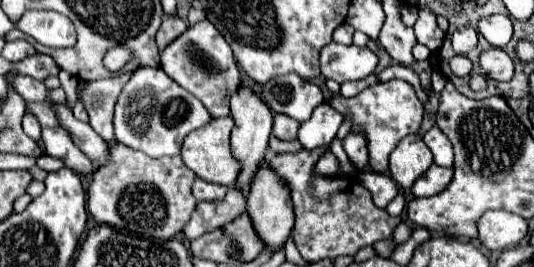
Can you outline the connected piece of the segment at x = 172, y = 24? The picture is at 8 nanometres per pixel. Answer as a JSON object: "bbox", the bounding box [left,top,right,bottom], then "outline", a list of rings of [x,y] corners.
{"bbox":[157,17,185,49],"outline":[[[163,17],[163,23],[157,31],[157,45],[159,49],[165,49],[169,43],[173,43],[183,31],[185,31],[185,23],[179,17]]]}

